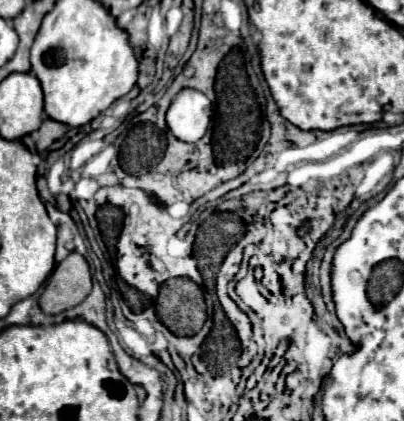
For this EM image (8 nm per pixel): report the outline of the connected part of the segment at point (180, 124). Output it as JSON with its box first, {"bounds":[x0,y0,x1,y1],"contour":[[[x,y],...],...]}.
{"bounds":[167,88,211,142],"contour":[[[183,88],[167,110],[167,128],[183,142],[197,142],[211,120],[209,98],[193,88]]]}

